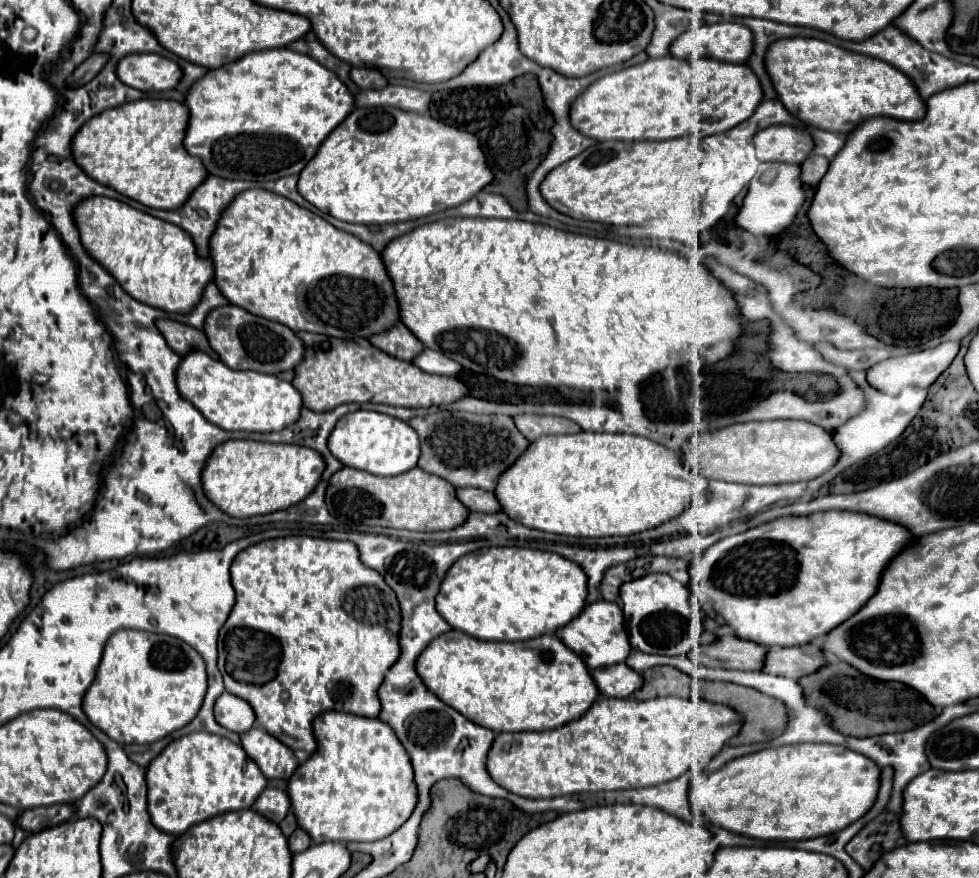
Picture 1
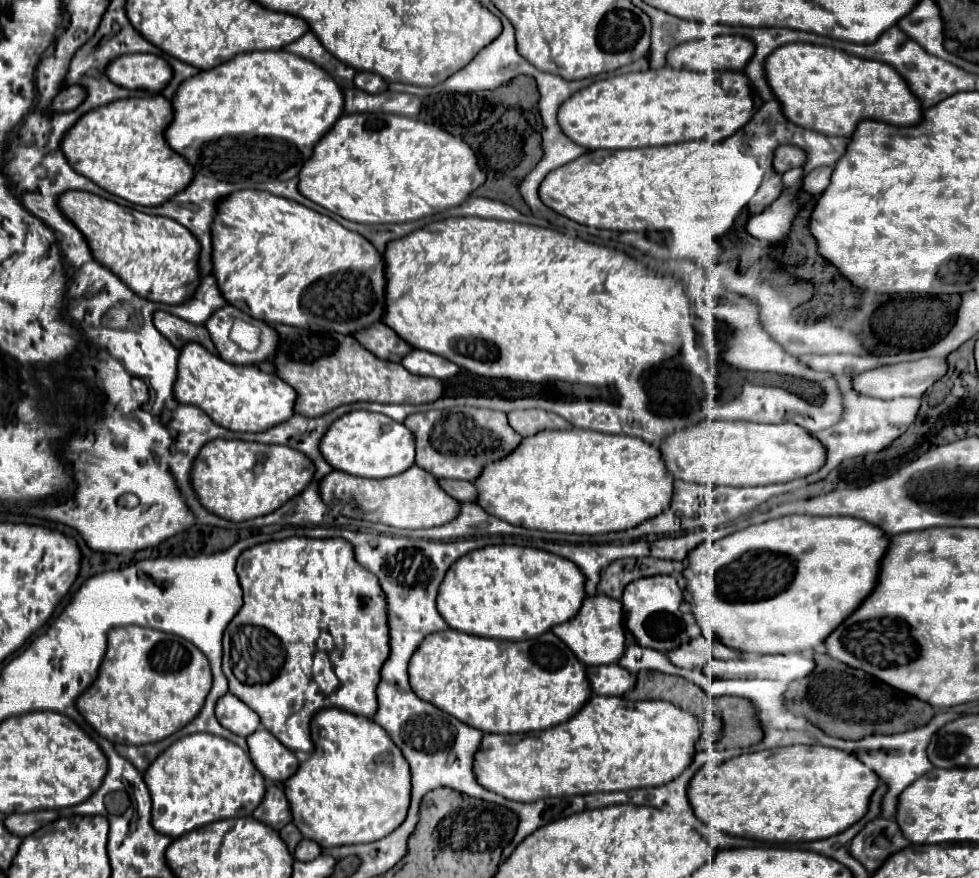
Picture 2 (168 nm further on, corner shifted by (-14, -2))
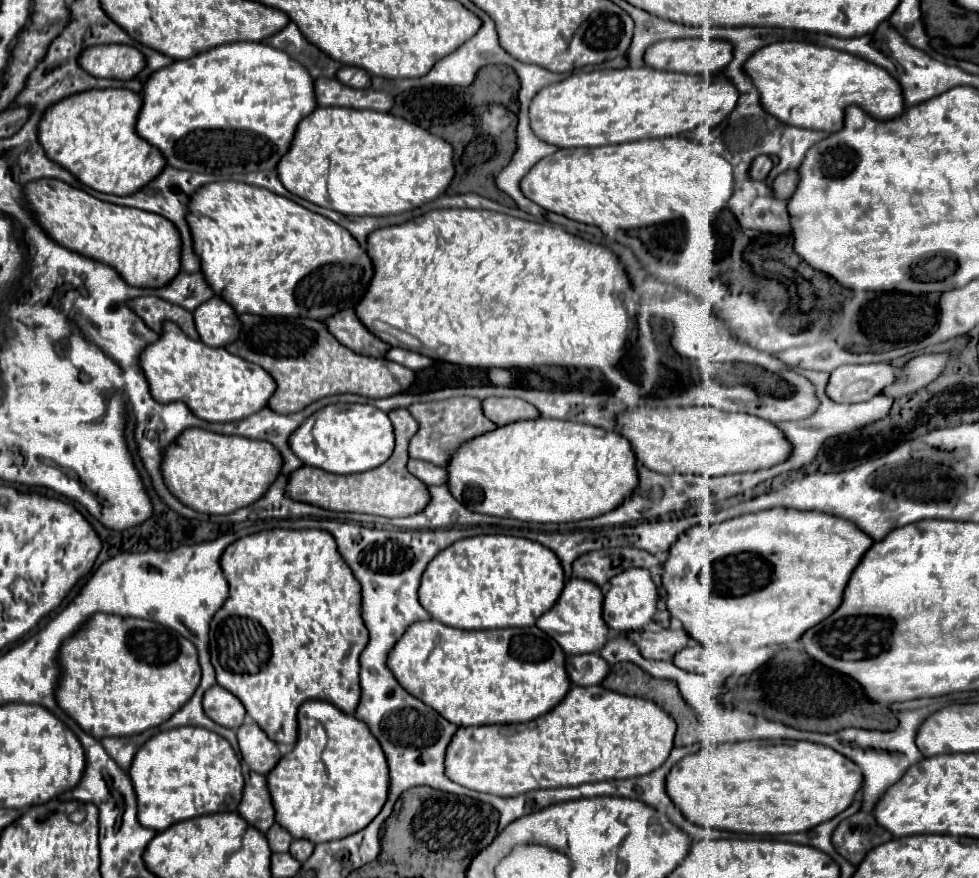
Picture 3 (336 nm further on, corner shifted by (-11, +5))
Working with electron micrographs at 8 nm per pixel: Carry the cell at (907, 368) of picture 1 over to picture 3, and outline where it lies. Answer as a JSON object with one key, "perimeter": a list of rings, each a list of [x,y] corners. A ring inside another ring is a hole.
{"perimeter":[[[856,364],[840,366],[830,374],[826,396],[838,404],[866,402],[882,388],[896,380],[896,370],[890,364]]]}

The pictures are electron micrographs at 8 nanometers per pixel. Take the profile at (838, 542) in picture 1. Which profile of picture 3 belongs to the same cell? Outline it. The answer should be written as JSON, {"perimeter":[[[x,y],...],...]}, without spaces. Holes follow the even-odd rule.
{"perimeter":[[[770,508],[770,510],[762,510],[756,514],[742,514],[736,518],[730,518],[726,522],[720,524],[698,524],[688,528],[686,532],[682,532],[676,542],[670,546],[668,550],[668,558],[662,564],[664,572],[662,572],[662,596],[666,600],[666,608],[670,612],[672,618],[680,620],[686,634],[690,638],[694,638],[696,642],[704,644],[708,640],[712,642],[720,642],[720,644],[728,644],[732,648],[760,648],[760,646],[770,646],[770,644],[786,644],[786,642],[796,642],[808,628],[812,628],[812,624],[818,624],[820,620],[828,618],[842,600],[844,588],[850,580],[850,574],[854,572],[856,564],[860,562],[860,556],[872,546],[872,538],[864,536],[864,532],[860,532],[860,528],[856,528],[852,522],[848,520],[840,520],[836,516],[824,514],[824,512],[802,512],[802,510],[786,510],[786,508]]]}

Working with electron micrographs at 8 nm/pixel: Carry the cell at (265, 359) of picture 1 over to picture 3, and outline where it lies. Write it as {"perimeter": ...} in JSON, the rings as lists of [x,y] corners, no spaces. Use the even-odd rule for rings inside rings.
{"perimeter":[[[218,296],[200,304],[194,312],[196,330],[206,346],[226,346],[238,338],[240,321],[236,312]]]}

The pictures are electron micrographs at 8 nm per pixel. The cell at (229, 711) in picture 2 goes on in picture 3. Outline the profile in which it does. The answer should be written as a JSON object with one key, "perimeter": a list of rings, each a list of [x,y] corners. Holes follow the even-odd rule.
{"perimeter":[[[214,684],[212,688],[206,690],[206,694],[202,698],[202,706],[210,720],[214,720],[220,726],[234,728],[234,730],[242,724],[244,714],[246,714],[240,700],[236,696],[232,696],[228,690],[220,688],[218,684]]]}

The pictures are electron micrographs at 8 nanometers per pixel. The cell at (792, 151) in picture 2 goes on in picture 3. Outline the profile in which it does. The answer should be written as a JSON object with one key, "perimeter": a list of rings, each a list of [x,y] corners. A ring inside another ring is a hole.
{"perimeter":[[[756,156],[752,166],[750,166],[750,170],[748,170],[748,174],[750,174],[752,180],[766,180],[768,172],[772,170],[772,166],[774,164],[772,164],[770,156]]]}

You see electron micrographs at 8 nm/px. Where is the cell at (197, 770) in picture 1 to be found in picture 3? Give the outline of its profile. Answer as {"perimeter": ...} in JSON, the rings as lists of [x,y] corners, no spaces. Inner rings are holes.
{"perimeter":[[[198,726],[172,728],[152,736],[136,752],[128,776],[136,792],[138,822],[156,832],[194,816],[236,812],[244,788],[242,766],[232,746],[222,736]]]}

